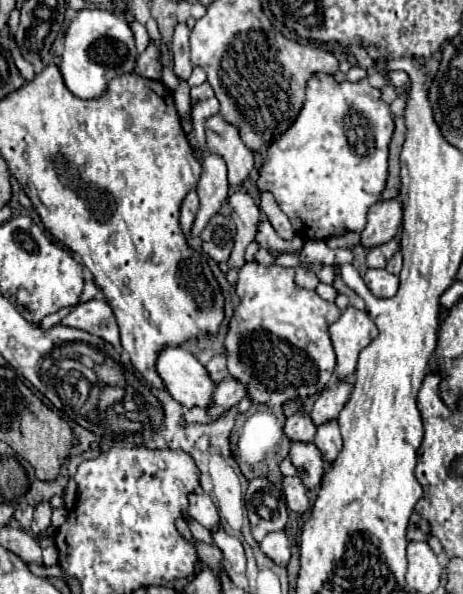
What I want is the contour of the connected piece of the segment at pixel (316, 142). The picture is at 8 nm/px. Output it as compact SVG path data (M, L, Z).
M312 74L308 78L306 84L306 102L302 106L302 110L298 112L298 118L294 120L294 126L290 126L290 130L286 130L286 134L280 134L278 138L274 138L274 142L270 142L268 146L268 156L264 160L264 164L258 170L258 192L270 192L278 204L278 208L288 216L294 232L304 240L328 240L332 236L342 236L346 232L362 232L366 226L366 212L372 204L376 204L380 200L382 190L386 188L386 176L388 176L388 144L390 138L394 134L394 118L390 114L390 106L380 98L380 90L372 88L368 84L368 78L358 80L358 82L338 82L334 76L330 74Z

